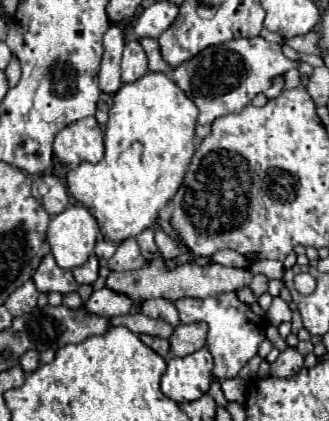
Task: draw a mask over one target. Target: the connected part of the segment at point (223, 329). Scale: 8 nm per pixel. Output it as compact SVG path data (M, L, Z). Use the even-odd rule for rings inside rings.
M222 293L206 299L186 297L186 299L174 301L174 305L180 313L182 323L196 323L196 321L208 323L206 347L214 357L214 375L218 379L236 377L238 371L258 353L258 345L266 339L266 327L252 313L252 309L238 299L236 293Z

